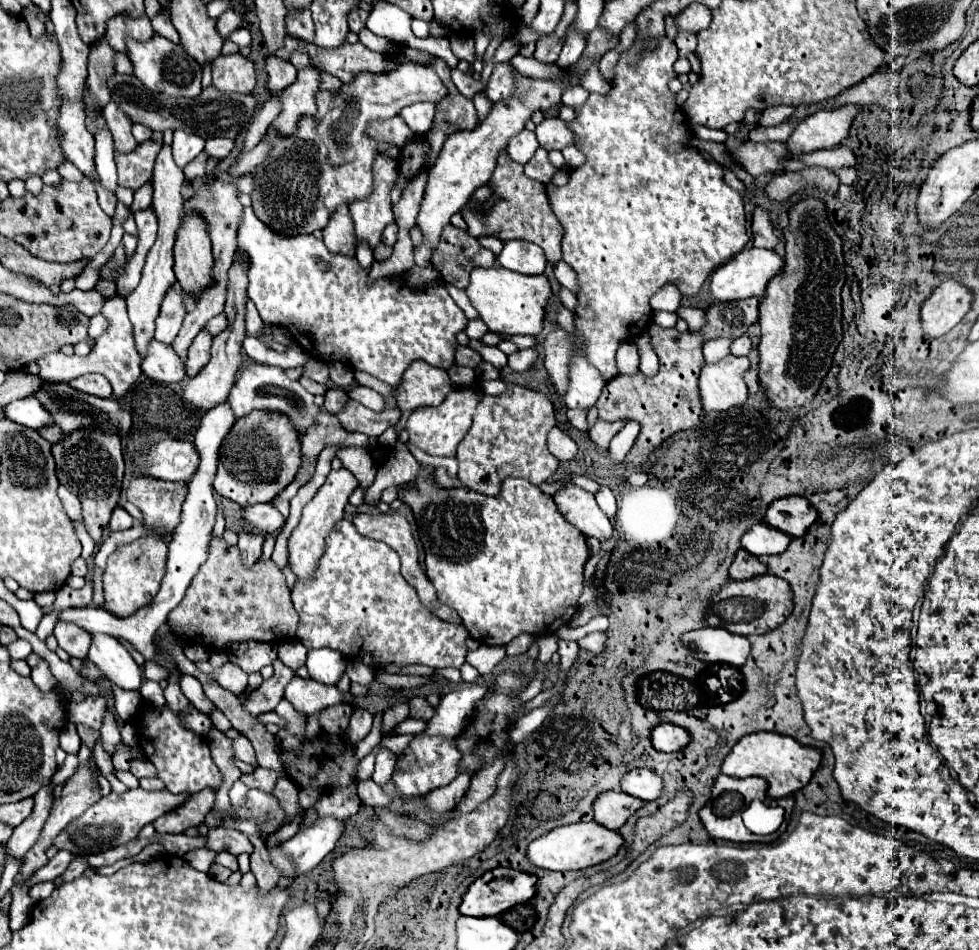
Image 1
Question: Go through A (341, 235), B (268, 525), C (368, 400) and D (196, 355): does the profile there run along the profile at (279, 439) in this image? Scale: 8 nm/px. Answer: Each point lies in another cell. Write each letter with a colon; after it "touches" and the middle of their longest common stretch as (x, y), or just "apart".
A: apart
B: touches (257, 503)
C: apart
D: apart

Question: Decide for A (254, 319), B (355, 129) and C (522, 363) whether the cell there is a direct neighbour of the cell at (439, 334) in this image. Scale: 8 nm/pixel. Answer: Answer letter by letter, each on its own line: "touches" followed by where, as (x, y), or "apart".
A: touches (256, 309)
B: touches (275, 231)
C: apart

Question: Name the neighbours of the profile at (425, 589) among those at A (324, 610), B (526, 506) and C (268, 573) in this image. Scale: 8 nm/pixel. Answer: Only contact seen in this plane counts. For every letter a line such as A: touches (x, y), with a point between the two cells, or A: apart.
A: touches (402, 574)
B: touches (440, 600)
C: apart

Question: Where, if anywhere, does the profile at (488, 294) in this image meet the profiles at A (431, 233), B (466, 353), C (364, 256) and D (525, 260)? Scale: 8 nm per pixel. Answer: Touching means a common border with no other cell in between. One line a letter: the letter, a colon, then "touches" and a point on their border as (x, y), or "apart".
A: apart
B: apart
C: apart
D: touches (517, 271)

